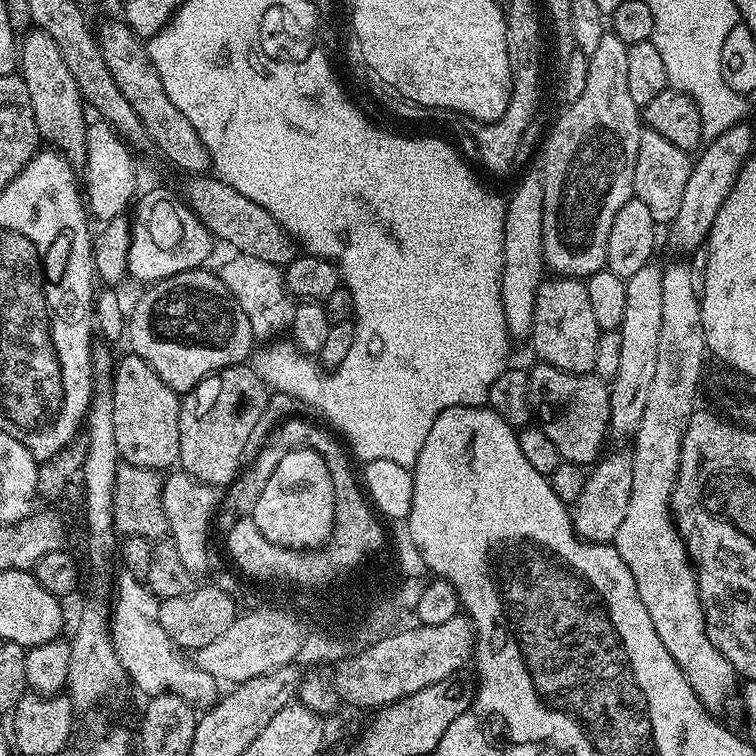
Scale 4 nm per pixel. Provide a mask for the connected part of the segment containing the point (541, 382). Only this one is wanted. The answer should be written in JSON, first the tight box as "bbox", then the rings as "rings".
{"bbox":[528,362,610,466],"rings":[[[543,362],[537,365],[536,369],[528,372],[528,401],[532,403],[538,427],[544,431],[546,438],[550,438],[550,442],[554,442],[554,446],[558,446],[561,461],[581,466],[595,465],[601,459],[600,447],[603,446],[604,439],[610,436],[608,427],[610,422],[609,385],[595,374],[563,372]]]}

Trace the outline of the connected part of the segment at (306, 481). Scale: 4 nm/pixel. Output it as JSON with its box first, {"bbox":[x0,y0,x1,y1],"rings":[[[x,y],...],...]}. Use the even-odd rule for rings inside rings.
{"bbox":[250,449,335,550],"rings":[[[298,449],[286,454],[286,458],[274,466],[274,474],[270,474],[270,482],[266,482],[266,490],[262,490],[250,519],[266,538],[270,538],[270,542],[282,544],[285,548],[316,550],[327,545],[335,526],[335,494],[326,462],[312,449]]]}

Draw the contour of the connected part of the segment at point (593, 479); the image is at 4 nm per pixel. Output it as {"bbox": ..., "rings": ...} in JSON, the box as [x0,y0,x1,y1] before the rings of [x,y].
{"bbox":[570,451,634,544],"rings":[[[631,451],[612,452],[607,456],[608,453],[591,469],[582,486],[582,494],[570,508],[572,528],[580,539],[590,544],[612,544],[618,526],[622,526],[626,518],[626,506],[630,506],[630,486],[634,482]]]}

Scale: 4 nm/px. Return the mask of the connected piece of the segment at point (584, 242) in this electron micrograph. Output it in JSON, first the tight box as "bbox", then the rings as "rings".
{"bbox":[538,30,642,278],"rings":[[[606,30],[598,41],[598,47],[594,54],[588,57],[588,72],[586,73],[586,86],[583,87],[582,94],[571,101],[568,109],[556,120],[556,125],[552,128],[552,133],[548,136],[548,141],[544,144],[544,165],[538,169],[538,175],[544,184],[544,197],[542,198],[542,250],[544,251],[544,263],[549,273],[557,276],[574,276],[577,278],[587,278],[595,272],[603,269],[606,265],[606,241],[610,238],[610,226],[614,226],[614,217],[618,215],[618,210],[626,206],[626,202],[633,199],[634,193],[634,162],[638,158],[638,138],[642,131],[642,112],[630,98],[630,86],[626,83],[626,69],[630,67],[630,62],[626,58],[628,45],[618,38],[611,30]]]}

